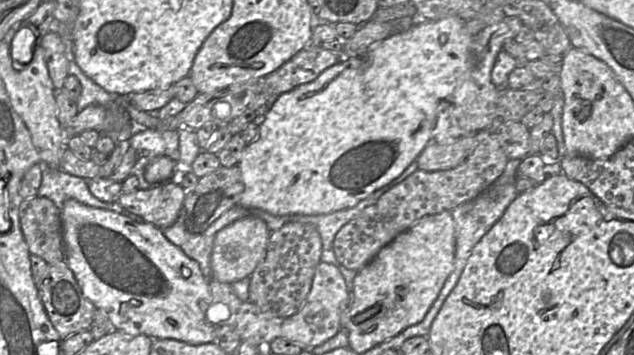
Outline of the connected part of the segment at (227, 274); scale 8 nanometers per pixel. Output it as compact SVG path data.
M245 217L221 229L215 236L212 249L212 278L232 284L250 277L266 256L271 233L266 222L258 217Z

